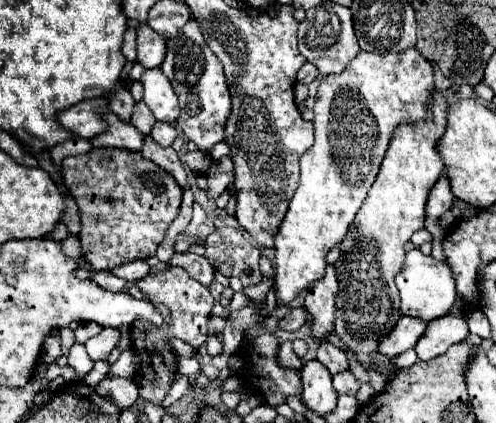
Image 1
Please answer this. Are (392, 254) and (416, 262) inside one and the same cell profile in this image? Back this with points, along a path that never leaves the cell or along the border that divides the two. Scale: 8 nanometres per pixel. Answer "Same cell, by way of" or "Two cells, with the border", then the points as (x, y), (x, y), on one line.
Two cells, with the border (404, 316), (400, 310), (400, 293), (394, 278), (405, 262), (406, 253)

